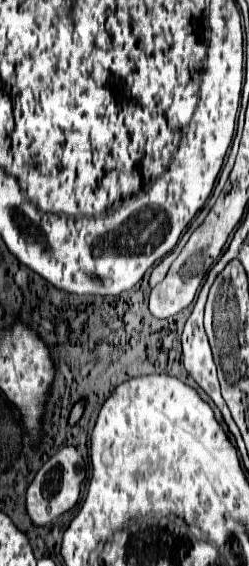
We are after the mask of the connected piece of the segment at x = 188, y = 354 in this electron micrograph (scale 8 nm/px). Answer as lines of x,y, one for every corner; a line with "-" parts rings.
203,289
197,297
197,303
193,307
191,317
185,323
181,343
183,343
183,363
189,375
197,381
197,385
213,399
213,403
219,407
221,415
231,415
221,391
219,391
219,381
217,381
217,371
215,371
215,361
211,355
211,347
203,329
203,307
207,301
207,289

